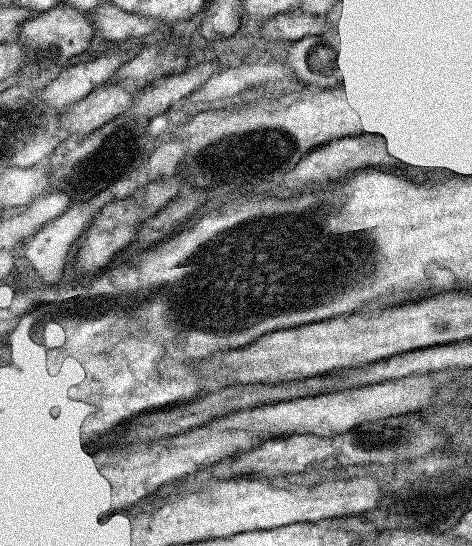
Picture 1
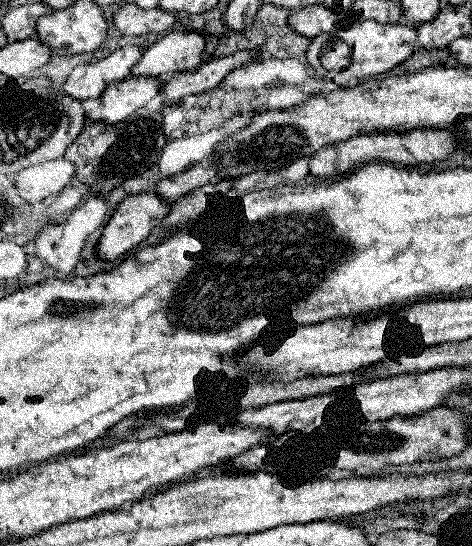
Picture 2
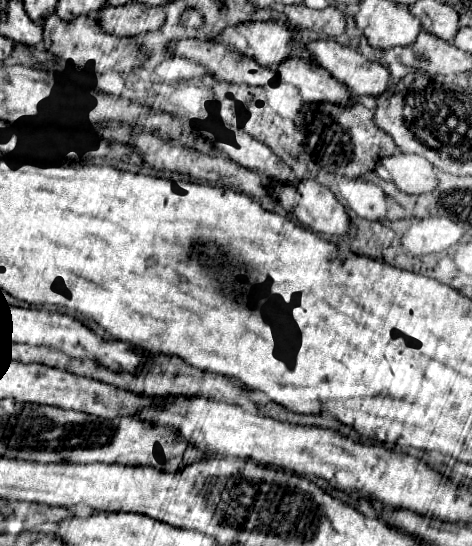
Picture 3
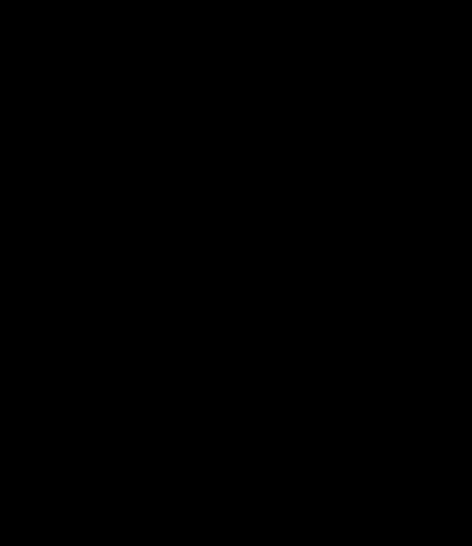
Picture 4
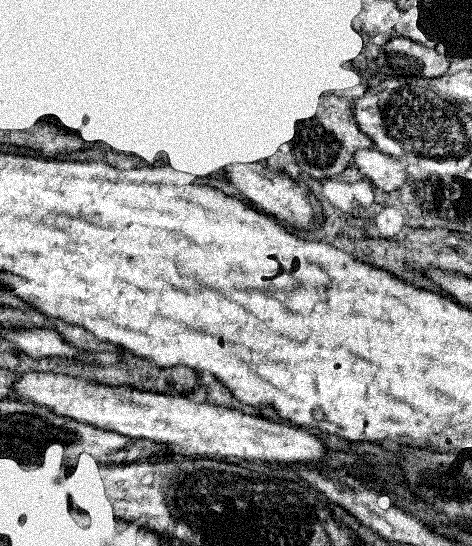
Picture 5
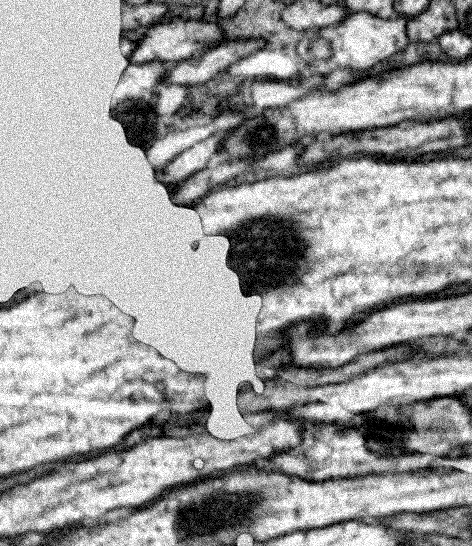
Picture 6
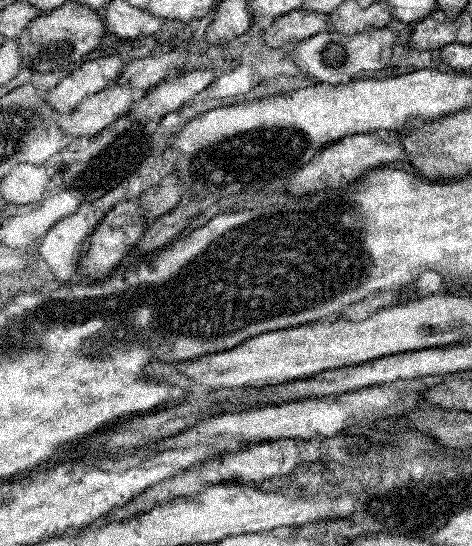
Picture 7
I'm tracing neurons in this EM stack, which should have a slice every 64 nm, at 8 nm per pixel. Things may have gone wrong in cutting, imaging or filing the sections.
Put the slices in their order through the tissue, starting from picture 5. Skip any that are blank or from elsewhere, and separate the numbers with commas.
5, 3, 6, 2, 1, 7

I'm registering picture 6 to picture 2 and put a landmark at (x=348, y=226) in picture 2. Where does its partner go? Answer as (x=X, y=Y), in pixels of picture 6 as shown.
(x=333, y=221)

